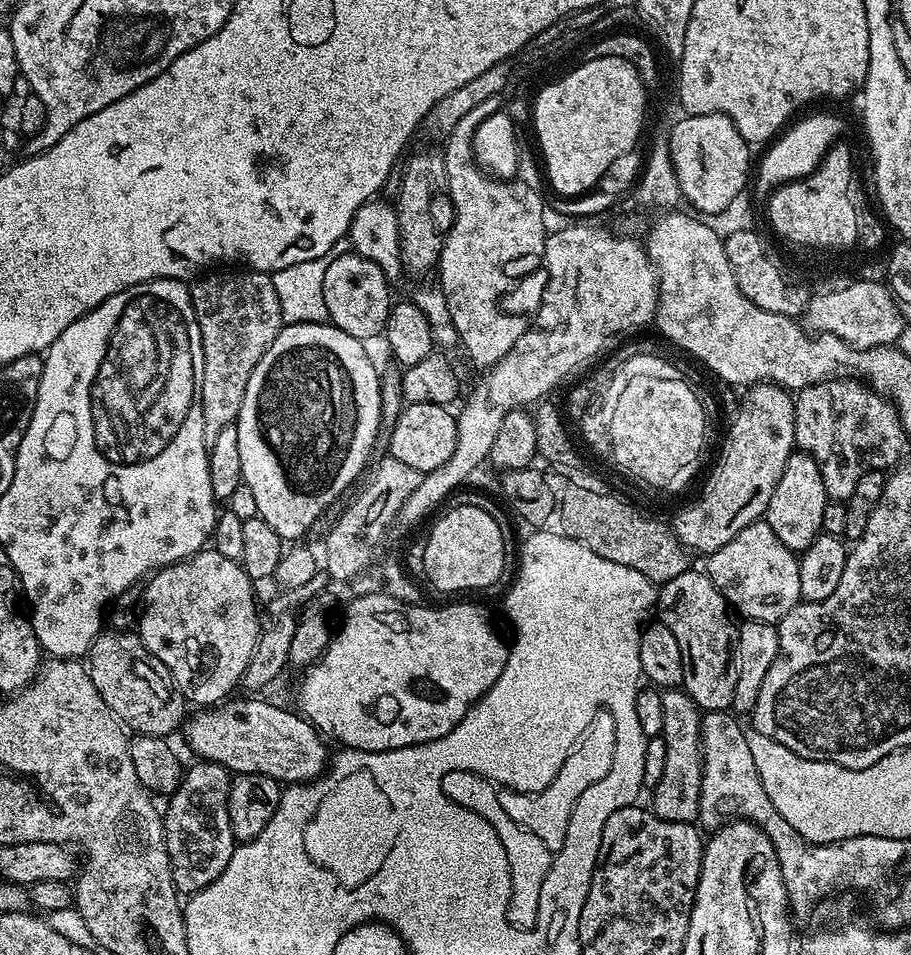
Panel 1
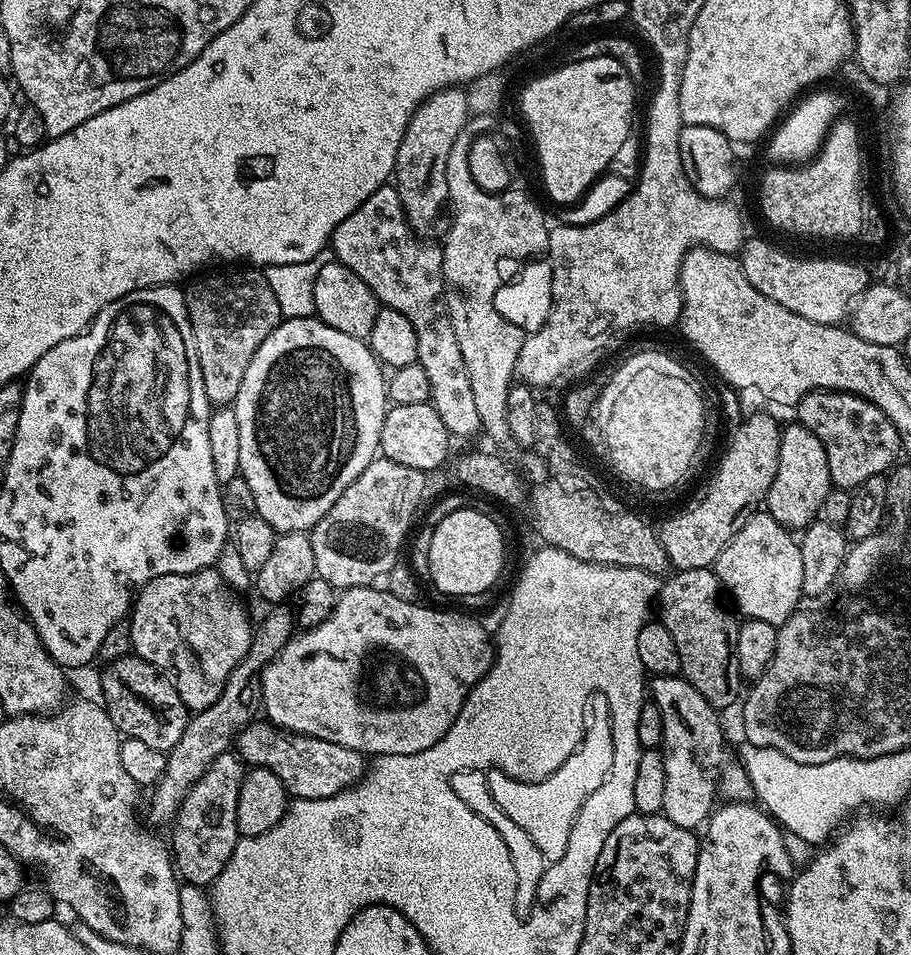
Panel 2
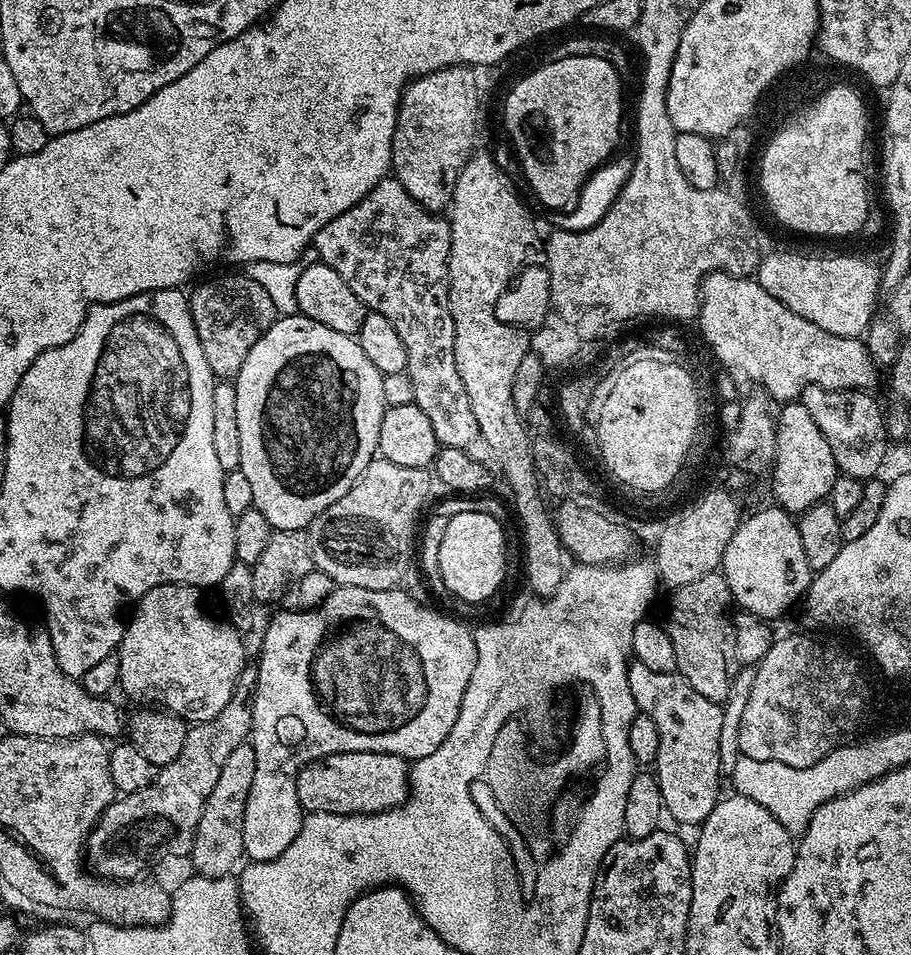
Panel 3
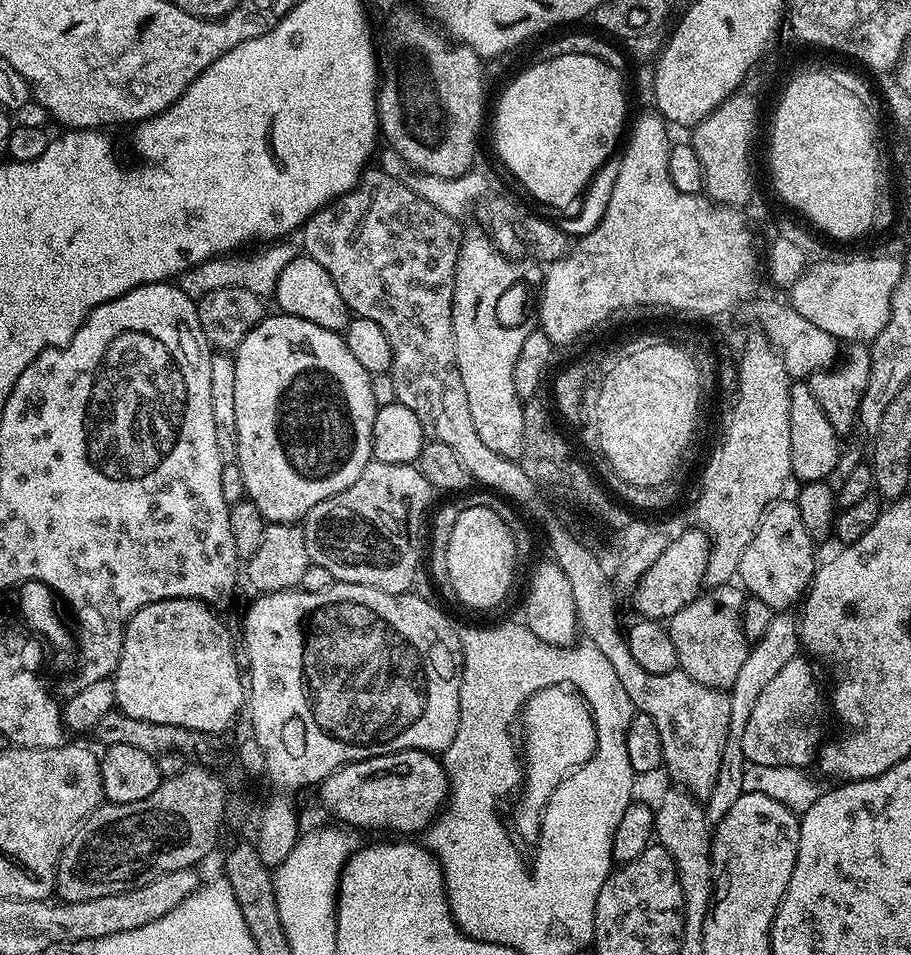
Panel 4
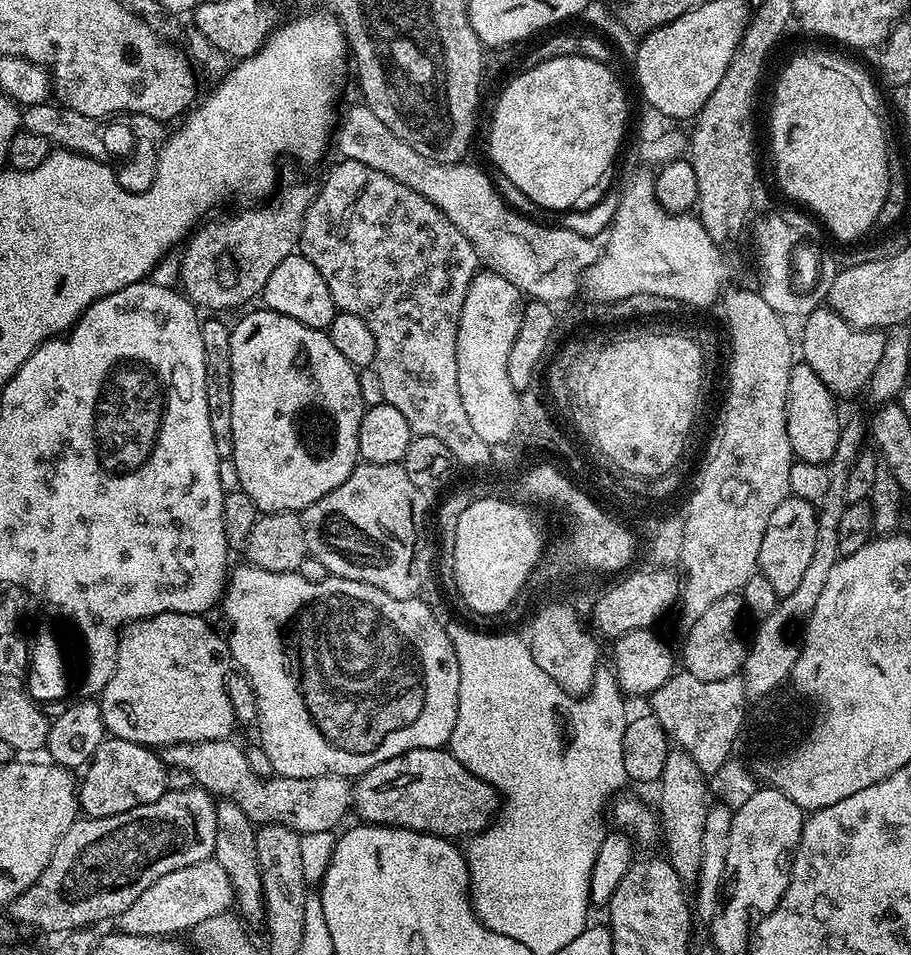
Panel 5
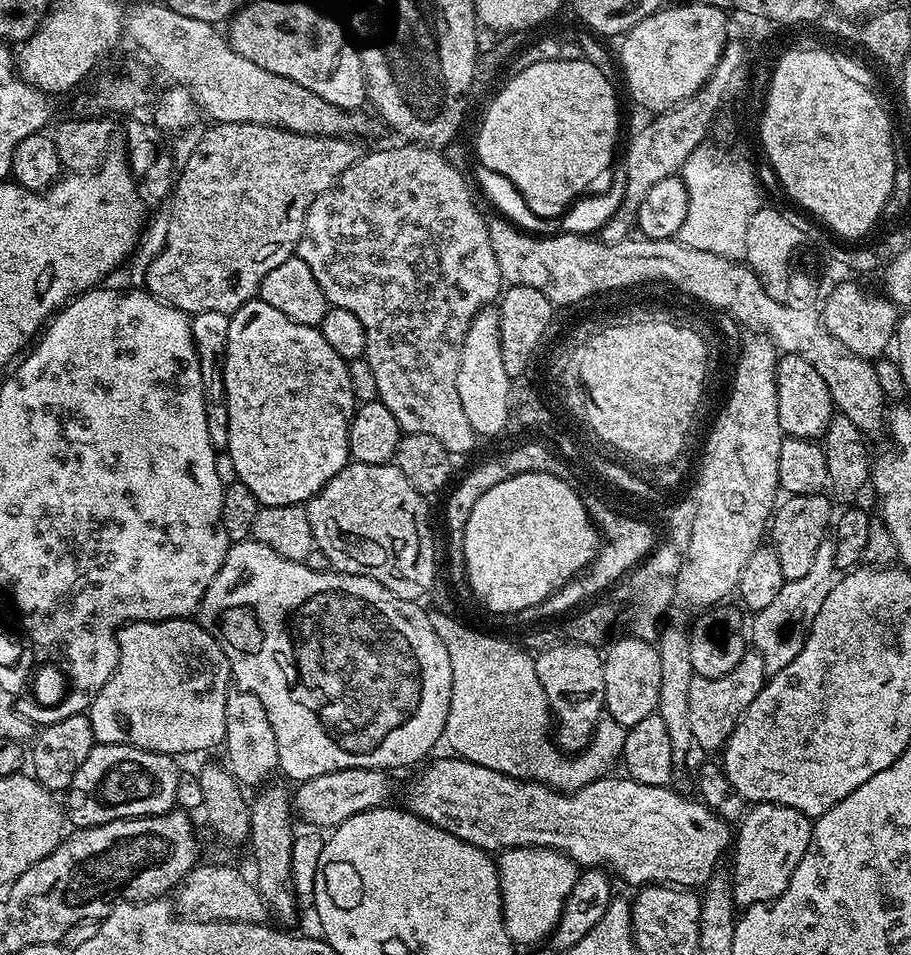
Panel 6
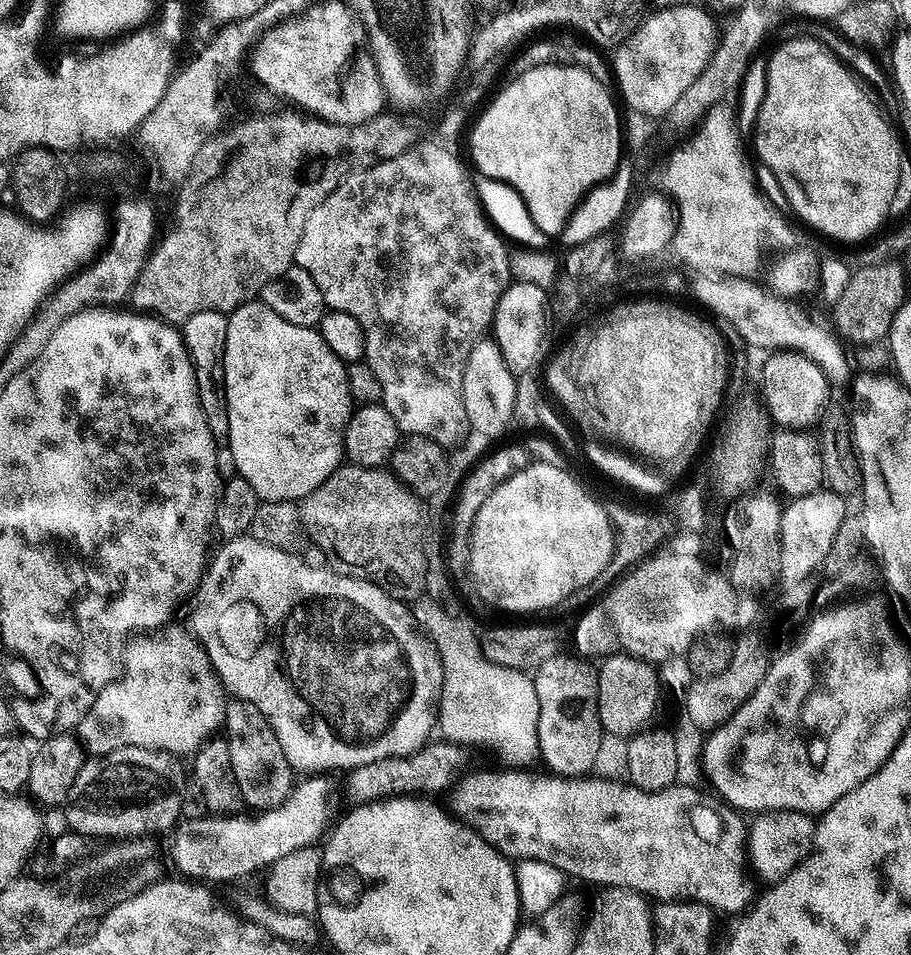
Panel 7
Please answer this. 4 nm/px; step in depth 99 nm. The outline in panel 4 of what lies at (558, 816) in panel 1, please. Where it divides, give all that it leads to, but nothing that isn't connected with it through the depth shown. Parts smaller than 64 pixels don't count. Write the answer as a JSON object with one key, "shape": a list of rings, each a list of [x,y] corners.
{"shape":[[[548,688],[548,692],[540,692],[540,696],[532,700],[532,728],[528,728],[528,736],[522,741],[522,791],[511,824],[521,841],[524,839],[529,846],[539,841],[541,818],[556,788],[571,771],[591,758],[595,746],[597,735],[591,710],[579,692],[568,696],[568,692],[560,692],[560,688]]]}

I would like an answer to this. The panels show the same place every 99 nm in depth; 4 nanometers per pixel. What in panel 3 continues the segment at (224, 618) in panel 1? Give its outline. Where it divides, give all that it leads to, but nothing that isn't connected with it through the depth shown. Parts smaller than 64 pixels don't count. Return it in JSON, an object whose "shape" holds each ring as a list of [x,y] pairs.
{"shape":[[[163,584],[154,586],[144,597],[137,600],[124,625],[124,637],[118,649],[120,658],[119,687],[136,702],[152,702],[160,696],[165,709],[181,716],[192,724],[201,724],[210,718],[218,718],[230,702],[241,672],[246,667],[244,661],[245,641],[239,633],[223,619],[215,620],[204,609],[201,589],[185,584]]]}

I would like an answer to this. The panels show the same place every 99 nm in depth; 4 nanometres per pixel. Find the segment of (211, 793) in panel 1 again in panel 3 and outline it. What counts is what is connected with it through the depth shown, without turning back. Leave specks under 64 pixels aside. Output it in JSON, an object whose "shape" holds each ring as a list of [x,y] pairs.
{"shape":[[[251,743],[238,746],[226,758],[222,773],[218,776],[211,798],[203,808],[195,840],[192,843],[190,861],[199,875],[204,877],[222,877],[229,875],[238,860],[243,859],[242,821],[245,813],[245,800],[254,780],[254,750]]]}

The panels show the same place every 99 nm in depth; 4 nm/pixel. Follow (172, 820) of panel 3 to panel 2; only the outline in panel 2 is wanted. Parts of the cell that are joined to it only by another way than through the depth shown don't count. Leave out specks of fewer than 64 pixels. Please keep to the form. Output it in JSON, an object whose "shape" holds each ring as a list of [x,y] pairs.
{"shape":[[[272,606],[267,610],[269,612],[261,618],[260,625],[255,625],[252,641],[242,662],[238,662],[238,666],[234,666],[234,670],[226,678],[222,694],[218,694],[214,703],[189,719],[182,738],[178,738],[178,746],[167,752],[166,770],[160,781],[151,789],[154,819],[171,821],[187,792],[206,774],[211,763],[220,754],[229,751],[236,737],[244,731],[244,727],[257,719],[262,708],[262,678],[266,666],[288,645],[298,628],[291,607]]]}

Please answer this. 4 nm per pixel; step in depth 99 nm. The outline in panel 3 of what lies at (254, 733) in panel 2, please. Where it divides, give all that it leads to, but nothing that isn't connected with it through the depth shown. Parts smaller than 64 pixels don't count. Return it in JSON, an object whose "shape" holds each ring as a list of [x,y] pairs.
{"shape":[[[343,752],[333,756],[325,756],[315,764],[307,764],[296,776],[296,797],[305,813],[325,812],[326,814],[342,814],[343,816],[365,816],[375,812],[385,812],[391,808],[399,808],[408,798],[410,785],[408,774],[409,761],[402,756],[391,756],[381,752]]]}

